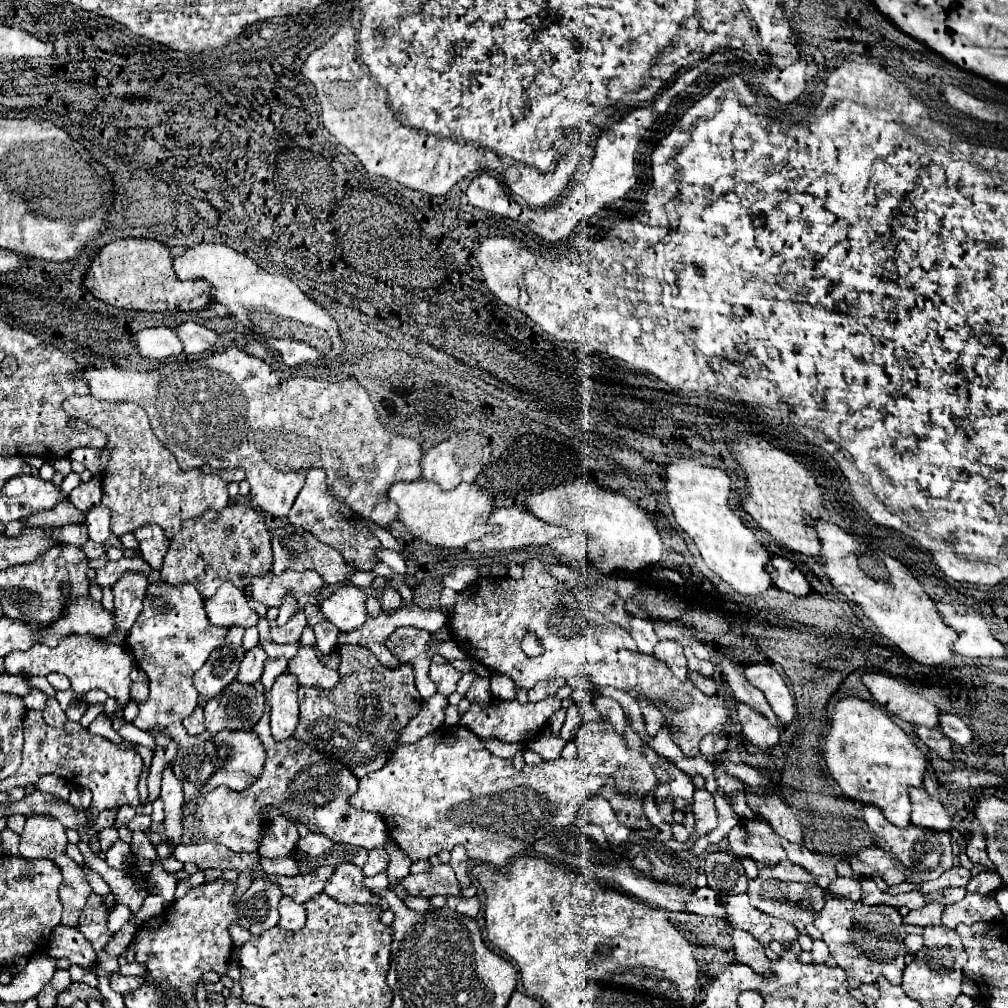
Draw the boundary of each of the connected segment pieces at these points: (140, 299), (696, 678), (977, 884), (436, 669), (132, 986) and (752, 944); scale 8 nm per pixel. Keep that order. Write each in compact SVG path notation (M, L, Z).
M126 238L98 250L82 284L98 300L126 310L202 310L210 302L210 286L204 280L180 282L172 272L172 254L158 240Z
M690 672L690 680L706 694L706 696L712 696L712 694L716 694L716 682L712 680L712 678L708 678L708 676L702 676L700 672Z
M984 870L984 872L976 874L976 876L972 876L972 880L968 882L966 890L974 892L974 894L984 894L986 896L986 894L996 892L1000 886L1002 886L1000 876L996 876L996 872L992 872L992 870Z
M432 664L430 666L430 678L436 684L436 690L444 696L450 696L452 692L456 692L456 684L462 678L462 672L458 672L454 666L450 664Z
M114 974L110 978L110 986L118 992L118 994L128 994L132 990L138 990L142 984L142 976L122 976L122 974Z
M734 930L732 940L734 940L734 954L738 962L750 966L760 976L766 976L766 978L772 976L770 960L764 952L764 946L754 936L750 936L744 930Z

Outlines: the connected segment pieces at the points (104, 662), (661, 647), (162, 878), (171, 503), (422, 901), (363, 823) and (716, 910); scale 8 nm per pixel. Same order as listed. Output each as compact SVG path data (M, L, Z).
M68 636L62 638L58 648L48 648L44 644L34 644L28 652L12 652L4 658L4 666L8 674L34 674L34 676L46 676L50 672L60 672L70 678L72 690L76 694L84 694L88 690L104 690L108 696L116 698L118 706L124 708L130 702L130 672L134 668L132 652L128 652L124 646L116 644L102 644L98 638L90 636Z
M674 633L673 635L672 640L658 639L654 652L650 655L654 655L659 660L664 661L678 680L686 680L689 671L685 671L685 663L687 665L687 660L684 655L684 647L674 639L679 633Z
M160 860L154 862L154 870L150 872L150 878L152 878L152 882L154 882L156 894L160 894L166 902L173 902L175 900L175 880L185 879L189 876L190 874L184 870L181 870L176 874L164 872Z
M74 396L64 400L62 408L68 416L88 422L108 436L106 446L110 448L110 458L102 472L102 504L112 512L114 536L134 532L146 524L158 524L172 538L180 530L182 520L196 518L204 510L222 510L228 506L228 482L216 474L202 474L200 470L182 472L172 452L154 436L148 416L138 404L112 404L94 400L92 396Z
M406 896L404 904L414 912L426 912L430 908L430 900L428 898L418 898L418 896Z
M268 660L264 666L264 674L260 682L266 686L266 712L260 718L260 722L252 728L262 738L262 744L266 748L266 764L262 776L256 780L256 784L250 784L242 792L234 792L225 786L220 786L208 796L200 796L198 800L184 802L182 814L184 814L184 836L182 844L200 844L200 842L218 842L234 852L256 852L260 830L262 830L262 808L264 806L278 806L282 812L292 816L294 820L308 826L312 832L320 832L328 836L334 842L346 842L354 846L362 846L366 850L384 846L386 842L386 826L380 816L354 810L348 800L356 794L358 778L344 768L338 760L330 760L330 756L324 756L322 752L316 752L310 744L302 744L294 740L292 750L274 750L276 742L270 734L268 726L268 694L274 684L274 680L284 672L286 660Z
M708 886L696 888L696 890L688 892L684 898L685 908L689 913L715 916L720 919L727 917L723 905L724 896Z

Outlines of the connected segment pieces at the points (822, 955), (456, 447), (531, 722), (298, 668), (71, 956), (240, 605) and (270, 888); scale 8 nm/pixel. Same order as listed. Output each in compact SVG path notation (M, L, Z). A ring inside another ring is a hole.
M813 939L813 947L811 950L811 954L812 954L812 962L818 964L824 964L830 957L828 947L825 944L825 942L821 939L818 940Z
M484 436L448 438L448 440L440 442L438 446L424 452L422 462L420 462L422 478L440 484L440 488L444 488L444 490L452 490L462 482L474 482L474 478L482 472L482 468L488 464L488 460L490 460L490 448L488 448L488 440Z
M548 696L540 702L528 702L520 704L518 700L492 700L488 708L482 708L480 704L472 704L470 710L462 716L460 724L468 730L472 730L482 740L498 738L502 742L530 742L540 736L542 728L548 724L550 716L562 706L562 700L558 696Z
M306 646L300 648L298 656L288 662L288 672L294 674L302 686L332 690L336 688L336 684L340 684L340 674L324 666L316 658L314 648L306 648Z
M60 924L50 938L48 954L54 958L68 958L70 964L78 964L82 968L92 970L92 958L96 958L92 944L84 940L84 936L76 928L68 928Z
M224 582L218 592L204 602L206 614L216 626L242 626L250 628L258 624L258 614L250 608L244 592L232 582Z
M262 878L254 880L236 906L240 924L246 924L256 936L264 934L278 924L278 902L282 897L282 890L276 884Z

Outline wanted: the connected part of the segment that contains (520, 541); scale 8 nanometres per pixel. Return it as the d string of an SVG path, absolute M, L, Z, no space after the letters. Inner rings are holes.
M494 508L488 524L500 526L496 534L486 534L484 538L470 542L466 550L470 552L490 552L490 550L518 550L526 546L540 546L552 538L564 536L566 530L546 524L526 510L520 508Z

